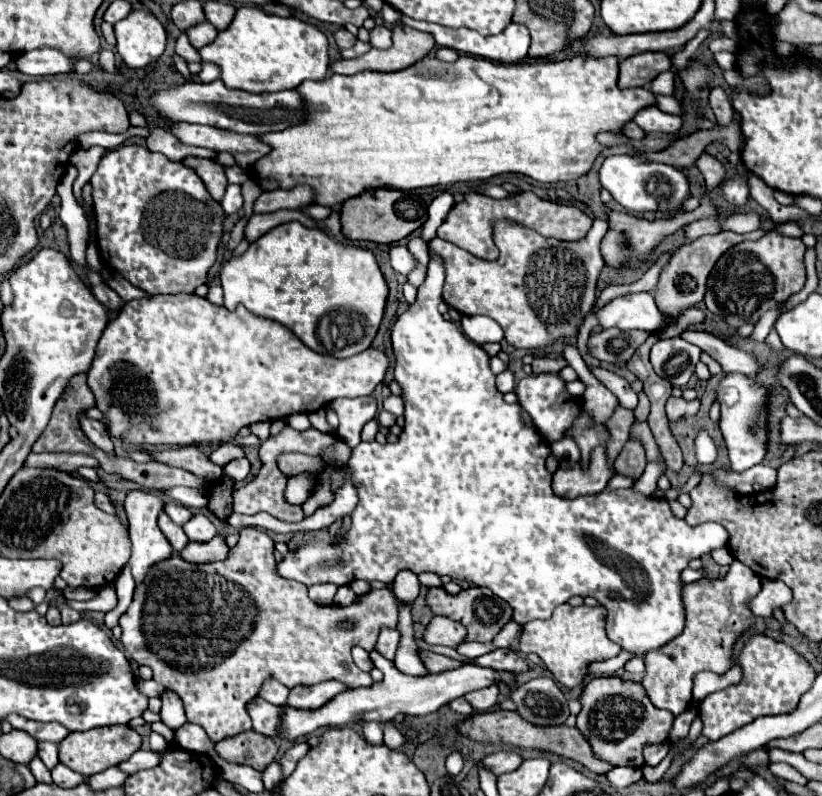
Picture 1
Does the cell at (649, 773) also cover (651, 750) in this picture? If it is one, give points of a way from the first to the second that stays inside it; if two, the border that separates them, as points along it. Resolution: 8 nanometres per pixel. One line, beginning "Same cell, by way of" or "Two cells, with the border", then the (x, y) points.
Two cells, with the border (645, 764), (648, 764), (650, 766), (657, 766), (667, 756), (670, 748)

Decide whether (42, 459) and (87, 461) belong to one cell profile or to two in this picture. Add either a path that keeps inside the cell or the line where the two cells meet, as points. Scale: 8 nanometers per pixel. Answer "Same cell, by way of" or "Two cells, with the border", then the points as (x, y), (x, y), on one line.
Same cell, by way of (64, 460)

